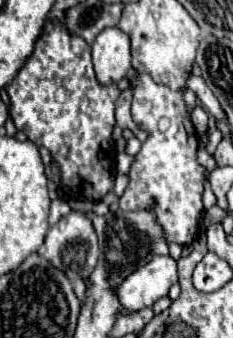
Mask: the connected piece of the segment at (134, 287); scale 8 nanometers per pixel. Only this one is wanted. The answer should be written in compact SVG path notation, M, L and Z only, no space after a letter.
M155 255L147 265L139 267L117 285L115 291L121 313L151 307L157 299L167 295L173 283L177 283L177 261L169 255Z

